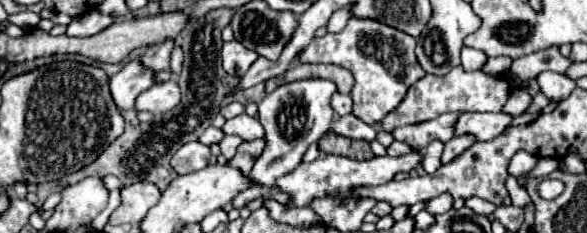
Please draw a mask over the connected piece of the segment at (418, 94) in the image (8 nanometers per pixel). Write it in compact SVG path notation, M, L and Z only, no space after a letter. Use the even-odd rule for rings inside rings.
M459 65L459 67L453 67L447 77L425 75L423 79L419 79L419 83L415 83L415 87L411 87L411 91L407 91L407 99L403 99L403 103L399 103L399 107L395 111L387 113L381 119L379 127L383 131L391 133L395 127L423 123L423 121L435 119L443 113L455 113L455 111L479 111L479 113L495 111L495 113L499 113L507 99L509 99L509 85L503 77L491 77L491 75L485 75L483 71L467 73Z

